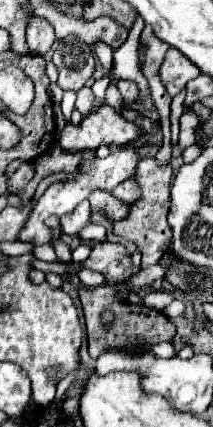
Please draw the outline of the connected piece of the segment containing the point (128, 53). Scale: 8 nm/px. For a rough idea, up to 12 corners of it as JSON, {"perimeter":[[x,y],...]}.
{"perimeter":[[137,17],[127,41],[113,51],[115,79],[134,81],[149,91],[139,66],[139,35],[145,23]]}

